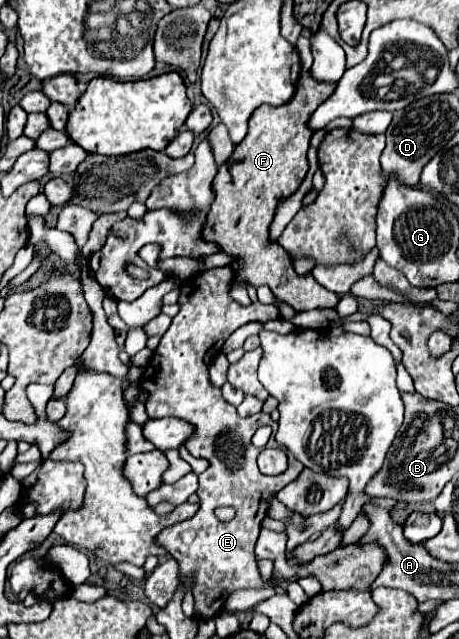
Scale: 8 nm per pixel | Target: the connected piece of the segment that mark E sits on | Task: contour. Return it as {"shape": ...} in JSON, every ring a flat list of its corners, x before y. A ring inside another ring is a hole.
{"shape":[[209,269,197,273,195,277,181,283,179,293,179,313,173,317,171,327,161,337,159,347,151,364,153,375,141,377,141,389,149,391,145,403,147,415,157,417,177,417,195,425,195,435,185,443,193,457,209,461,209,467,199,475,199,511,175,525,169,525,155,537,157,545,163,545,171,557,179,563,179,573,185,579,191,579,191,591,195,597,195,615,199,619,213,619,223,611,223,605,229,593,237,589,253,587,273,587,277,595,287,591,271,579,263,581,259,577,259,567,255,559,255,541,259,537,261,519,265,517,267,505,265,499,271,493,277,493,287,483,291,483,301,471,303,465,289,457,285,473,277,477,267,477,257,467,259,449,251,445,251,437,261,425,271,425,273,431,277,423,267,413,257,413,241,419,233,405,221,397,221,389,211,387,209,383,209,363,221,351,225,339,249,321,271,321,279,317,275,305,253,303,243,307,229,297,231,287,231,269],[215,507,233,507,237,513,231,521,219,521,215,517]]}

